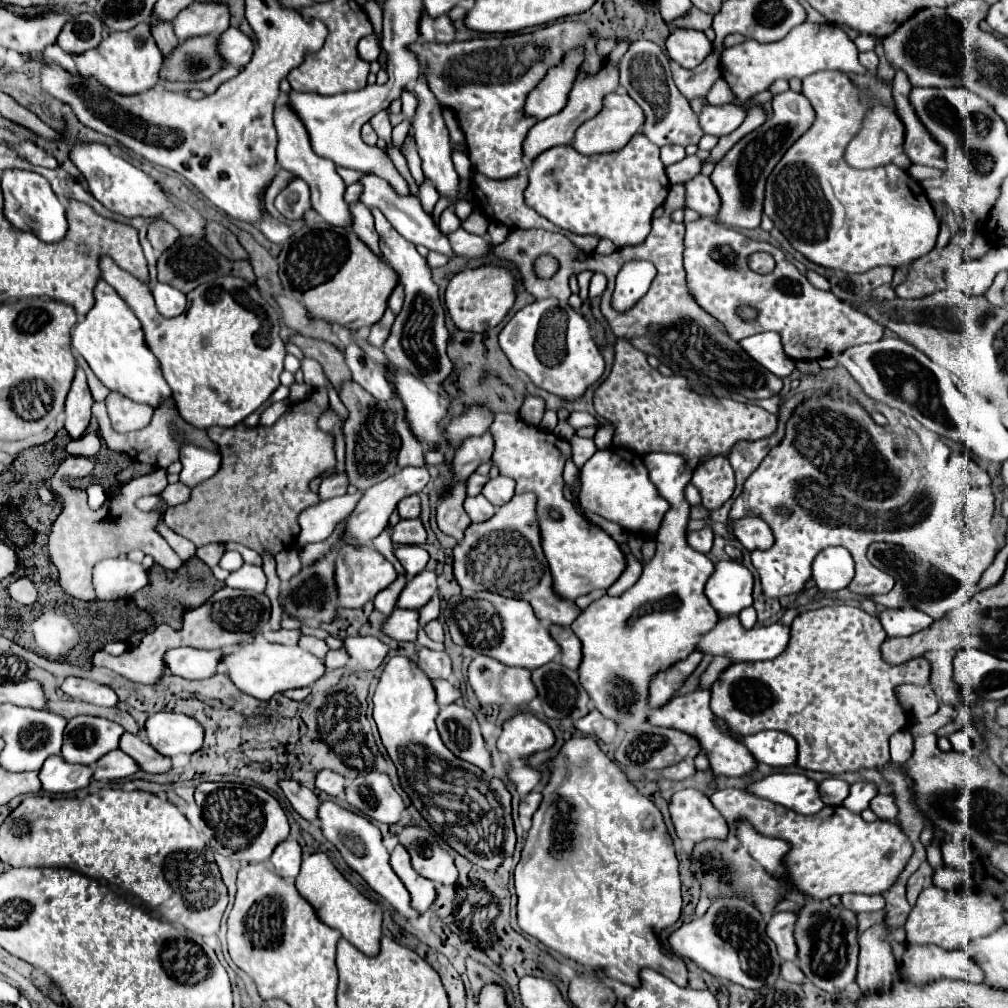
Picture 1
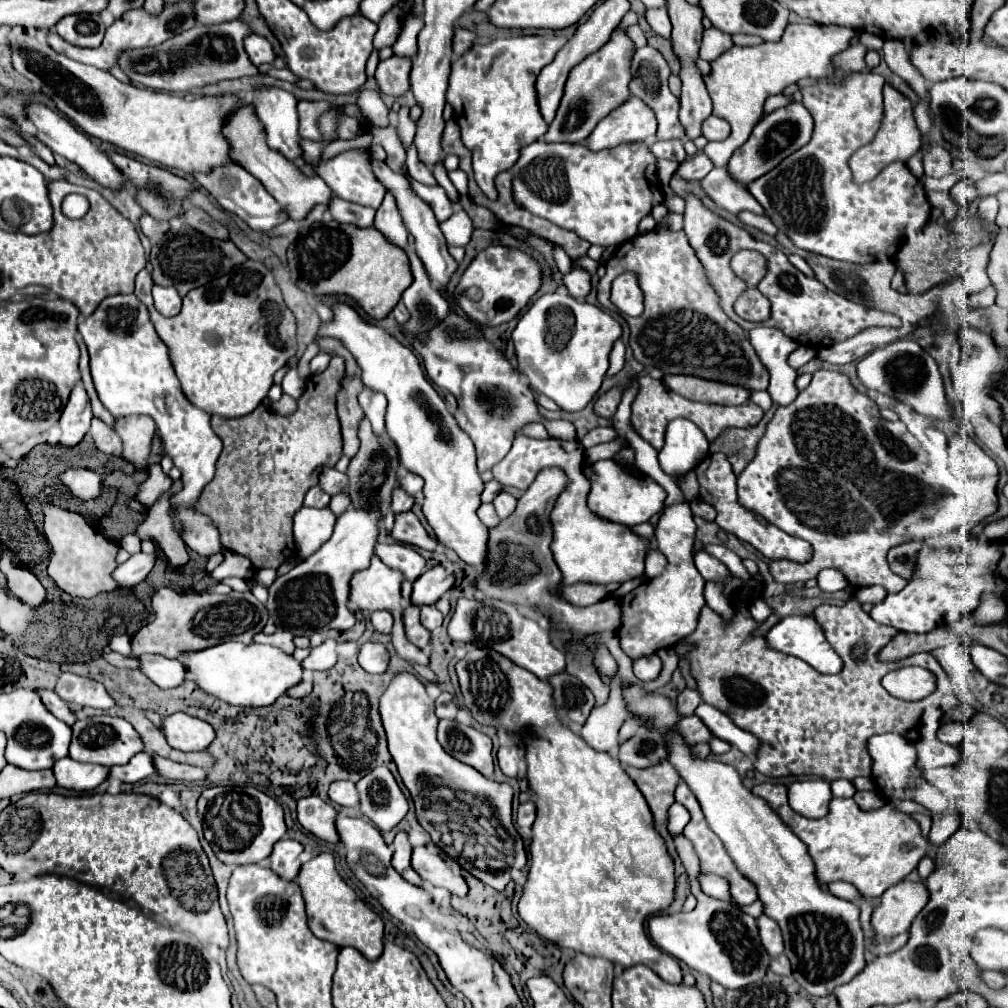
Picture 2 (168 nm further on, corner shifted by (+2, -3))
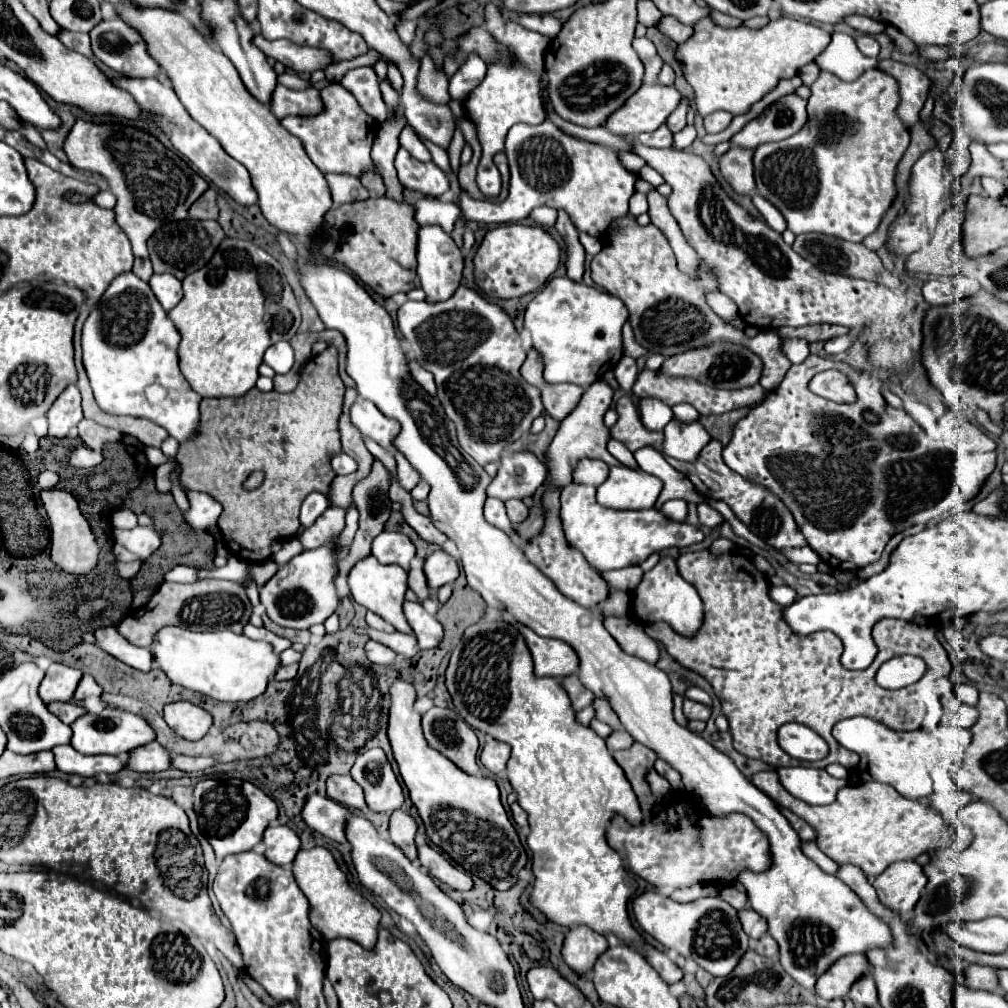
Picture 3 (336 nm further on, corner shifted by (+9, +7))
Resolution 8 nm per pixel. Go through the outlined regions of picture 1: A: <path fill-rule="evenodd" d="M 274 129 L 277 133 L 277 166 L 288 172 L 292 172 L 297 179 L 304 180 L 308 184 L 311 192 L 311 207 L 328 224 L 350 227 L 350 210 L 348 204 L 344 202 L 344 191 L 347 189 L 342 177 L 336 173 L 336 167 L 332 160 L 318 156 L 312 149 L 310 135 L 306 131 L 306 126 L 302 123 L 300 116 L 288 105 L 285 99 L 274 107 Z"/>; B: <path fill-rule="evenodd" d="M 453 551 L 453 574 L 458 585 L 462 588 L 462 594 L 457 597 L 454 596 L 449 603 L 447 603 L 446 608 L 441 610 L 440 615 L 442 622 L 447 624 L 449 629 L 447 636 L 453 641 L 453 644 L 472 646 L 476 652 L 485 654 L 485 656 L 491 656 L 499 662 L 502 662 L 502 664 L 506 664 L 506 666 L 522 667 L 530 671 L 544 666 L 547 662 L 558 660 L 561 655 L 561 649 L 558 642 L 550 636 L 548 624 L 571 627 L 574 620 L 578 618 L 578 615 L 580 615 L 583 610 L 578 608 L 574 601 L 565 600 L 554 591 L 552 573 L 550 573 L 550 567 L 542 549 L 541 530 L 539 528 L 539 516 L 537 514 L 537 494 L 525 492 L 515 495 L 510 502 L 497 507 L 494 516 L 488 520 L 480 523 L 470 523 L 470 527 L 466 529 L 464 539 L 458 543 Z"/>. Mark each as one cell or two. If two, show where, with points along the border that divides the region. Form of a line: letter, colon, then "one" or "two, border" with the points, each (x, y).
A: one
B: two, border (462, 594), (489, 591), (524, 599), (531, 605), (533, 613), (547, 624)

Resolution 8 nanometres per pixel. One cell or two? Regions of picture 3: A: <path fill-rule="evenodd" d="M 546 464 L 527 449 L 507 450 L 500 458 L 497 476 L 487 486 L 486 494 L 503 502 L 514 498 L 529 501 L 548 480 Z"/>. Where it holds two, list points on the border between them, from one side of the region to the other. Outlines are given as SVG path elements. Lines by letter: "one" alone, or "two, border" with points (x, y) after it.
A: one

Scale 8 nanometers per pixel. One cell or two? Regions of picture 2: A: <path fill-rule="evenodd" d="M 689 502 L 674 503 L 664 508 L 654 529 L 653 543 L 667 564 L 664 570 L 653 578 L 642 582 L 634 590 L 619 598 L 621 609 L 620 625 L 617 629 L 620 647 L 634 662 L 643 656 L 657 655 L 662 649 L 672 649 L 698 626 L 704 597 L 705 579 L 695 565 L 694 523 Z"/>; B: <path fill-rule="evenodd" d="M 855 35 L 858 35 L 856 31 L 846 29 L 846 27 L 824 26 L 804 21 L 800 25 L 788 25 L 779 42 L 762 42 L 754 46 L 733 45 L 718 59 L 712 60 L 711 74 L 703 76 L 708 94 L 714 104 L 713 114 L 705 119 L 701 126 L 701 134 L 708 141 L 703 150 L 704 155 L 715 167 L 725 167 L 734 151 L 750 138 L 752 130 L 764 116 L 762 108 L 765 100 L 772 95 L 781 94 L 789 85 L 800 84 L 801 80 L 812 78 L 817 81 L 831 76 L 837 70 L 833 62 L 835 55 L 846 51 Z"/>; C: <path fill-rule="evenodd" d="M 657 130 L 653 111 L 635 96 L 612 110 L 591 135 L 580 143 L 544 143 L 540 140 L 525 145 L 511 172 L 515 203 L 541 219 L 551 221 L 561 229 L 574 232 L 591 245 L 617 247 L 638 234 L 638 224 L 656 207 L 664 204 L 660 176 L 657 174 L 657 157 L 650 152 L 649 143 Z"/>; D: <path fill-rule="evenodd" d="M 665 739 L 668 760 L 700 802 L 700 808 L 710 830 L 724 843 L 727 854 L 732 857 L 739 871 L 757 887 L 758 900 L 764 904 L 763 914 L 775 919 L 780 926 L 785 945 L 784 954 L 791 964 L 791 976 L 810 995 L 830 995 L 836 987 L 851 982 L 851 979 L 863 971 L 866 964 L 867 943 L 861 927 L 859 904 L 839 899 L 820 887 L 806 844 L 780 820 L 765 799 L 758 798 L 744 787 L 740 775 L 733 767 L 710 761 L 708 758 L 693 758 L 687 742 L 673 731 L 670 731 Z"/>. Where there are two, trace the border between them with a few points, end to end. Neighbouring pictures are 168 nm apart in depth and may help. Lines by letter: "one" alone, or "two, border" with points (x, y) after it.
A: one
B: two, border (713, 114), (727, 122), (730, 132), (719, 141), (708, 142)
C: two, border (647, 142), (623, 142), (597, 151), (583, 145)
D: one

